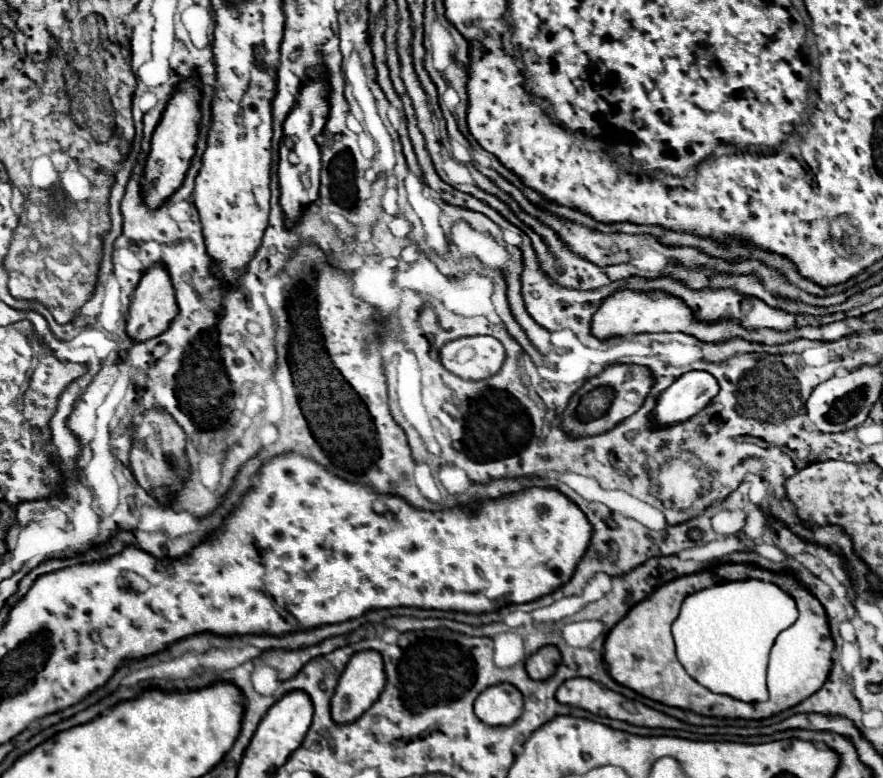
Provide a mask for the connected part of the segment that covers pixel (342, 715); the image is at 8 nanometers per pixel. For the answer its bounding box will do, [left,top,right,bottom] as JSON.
[330,650,384,724]

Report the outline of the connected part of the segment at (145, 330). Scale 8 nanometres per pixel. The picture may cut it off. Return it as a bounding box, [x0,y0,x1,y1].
[128,264,178,342]

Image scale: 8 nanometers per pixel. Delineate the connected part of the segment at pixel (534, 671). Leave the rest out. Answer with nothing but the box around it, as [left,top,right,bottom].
[526,646,560,680]

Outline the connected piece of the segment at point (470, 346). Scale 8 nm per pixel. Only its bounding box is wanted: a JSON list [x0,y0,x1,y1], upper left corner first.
[440,336,504,380]

